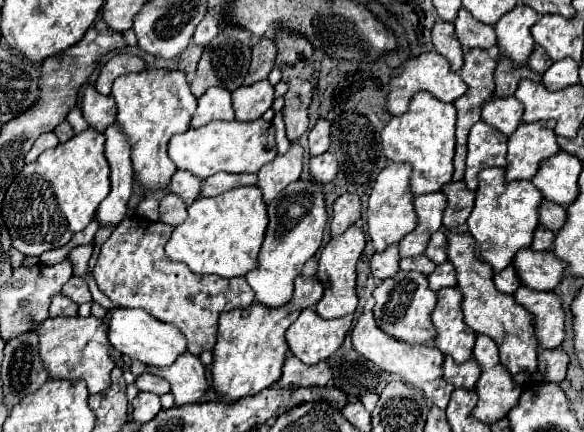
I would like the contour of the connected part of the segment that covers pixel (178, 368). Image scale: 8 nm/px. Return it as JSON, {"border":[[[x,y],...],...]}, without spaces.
{"border":[[[182,355],[178,361],[170,367],[148,367],[152,373],[160,375],[172,385],[172,395],[176,399],[176,405],[188,405],[188,403],[200,403],[208,391],[208,379],[206,379],[206,367],[202,365],[200,357],[196,355]]]}

